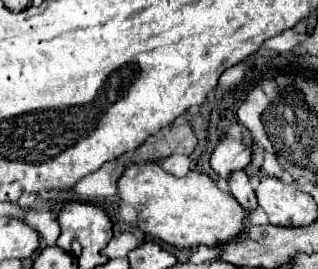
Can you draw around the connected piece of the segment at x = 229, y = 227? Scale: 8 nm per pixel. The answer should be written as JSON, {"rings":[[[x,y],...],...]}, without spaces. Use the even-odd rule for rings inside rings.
{"rings":[[[156,162],[128,166],[118,180],[120,200],[136,210],[140,210],[138,228],[154,238],[160,238],[176,248],[210,246],[218,248],[226,244],[250,224],[250,212],[238,204],[238,200],[212,182],[210,176],[202,172],[188,172],[184,178],[176,178],[164,172]]]}

